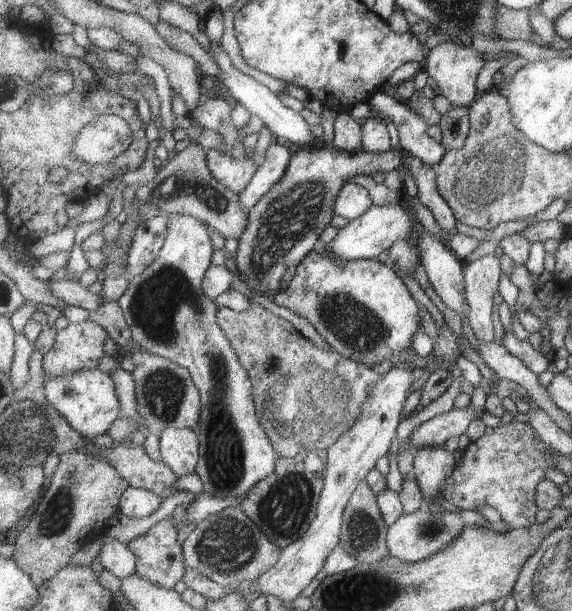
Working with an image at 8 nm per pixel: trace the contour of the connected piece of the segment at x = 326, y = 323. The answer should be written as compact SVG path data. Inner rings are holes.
M323 247L312 251L298 267L294 281L287 290L281 290L272 299L277 310L285 308L305 318L331 348L345 359L365 364L369 367L391 358L393 354L411 349L413 336L422 331L421 308L411 296L405 282L397 276L396 270L377 259L364 259L351 262L337 260Z

